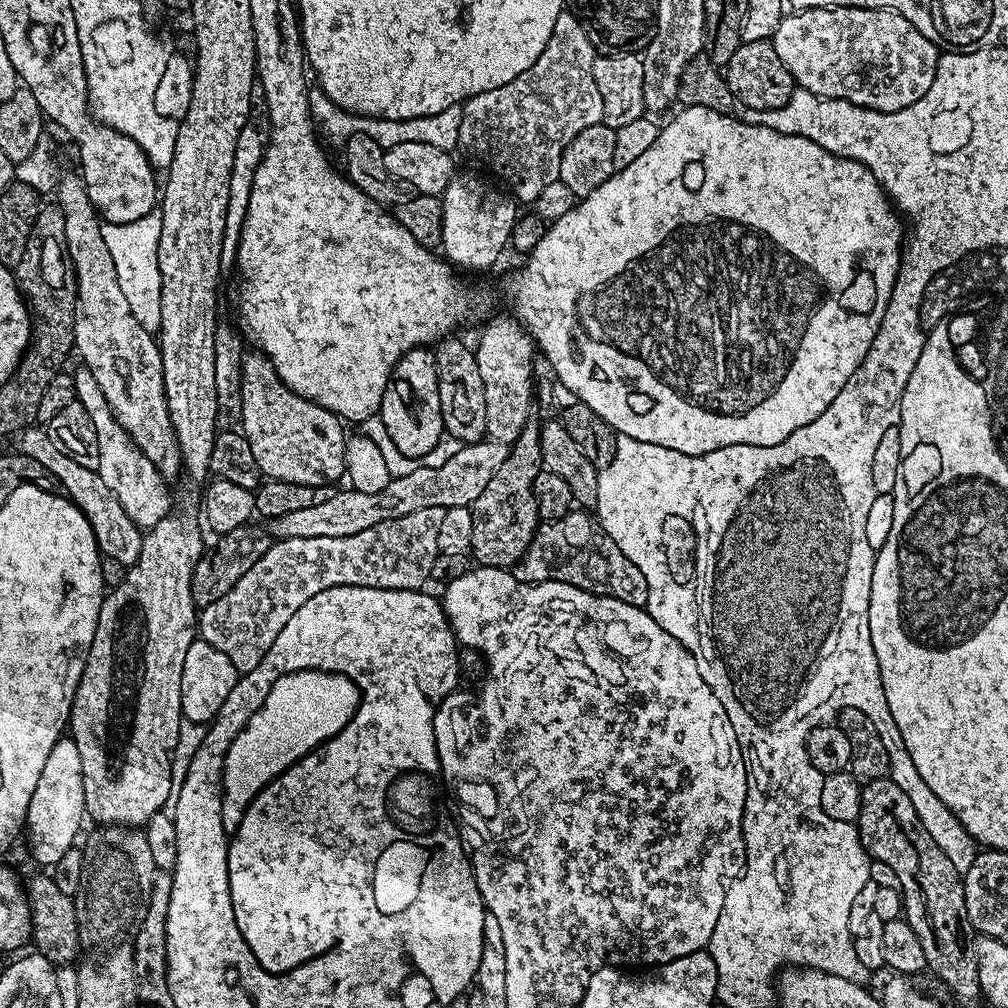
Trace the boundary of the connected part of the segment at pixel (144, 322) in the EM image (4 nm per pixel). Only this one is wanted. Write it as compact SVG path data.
M153 210L134 222L125 224L101 223L102 238L106 242L106 250L110 250L110 258L114 258L114 271L118 273L118 286L122 286L122 294L126 294L126 302L130 306L130 314L138 318L138 322L150 333L160 331L162 318L162 290L158 274L158 238L162 234L162 222L159 211Z

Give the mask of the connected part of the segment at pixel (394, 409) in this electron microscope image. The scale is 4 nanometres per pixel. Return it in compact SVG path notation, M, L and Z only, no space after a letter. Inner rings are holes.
M427 347L411 348L396 363L396 368L388 379L378 415L386 426L386 434L390 434L392 444L398 446L403 456L423 458L430 454L430 450L434 450L434 446L438 446L445 435L442 402L438 402L436 357Z

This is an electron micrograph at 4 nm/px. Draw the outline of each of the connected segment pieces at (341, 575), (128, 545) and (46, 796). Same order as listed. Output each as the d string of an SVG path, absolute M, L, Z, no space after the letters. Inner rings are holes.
M430 506L422 510L414 510L410 514L402 514L402 518L394 518L386 522L378 522L370 526L370 530L362 530L359 534L350 534L350 538L290 538L276 540L267 550L234 582L232 589L218 602L203 605L198 616L199 639L210 642L214 650L222 650L230 662L234 662L237 673L256 672L262 658L270 650L274 638L290 622L294 610L298 606L306 606L314 594L322 594L322 590L330 590L334 586L366 586L382 590L420 590L424 583L432 580L434 558L441 551L438 546L438 530L442 527L444 509Z
M29 426L19 433L17 439L19 453L34 458L52 475L52 479L57 485L60 483L65 488L61 489L90 522L90 526L94 530L97 549L104 556L114 558L114 562L125 566L138 562L144 541L142 529L132 521L130 514L126 514L126 510L122 510L118 498L114 498L114 494L106 487L106 482L102 482L102 478L97 474L95 468L87 468L81 466L79 462L74 462L74 458L66 455L50 438L47 429L36 427L40 426Z
M62 738L50 750L46 766L38 777L38 786L34 786L34 798L30 798L26 832L28 848L40 864L51 866L77 843L80 823L86 820L84 810L84 787L82 786L82 757L78 755L78 746L70 738Z

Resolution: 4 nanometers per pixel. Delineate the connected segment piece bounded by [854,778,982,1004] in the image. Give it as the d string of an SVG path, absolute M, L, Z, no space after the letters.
M890 778L875 780L863 785L862 806L858 818L854 821L860 831L860 841L873 861L885 864L896 875L895 883L900 889L900 895L904 897L903 915L914 934L918 936L922 948L925 951L927 971L933 972L950 991L956 995L960 1004L976 1004L982 999L980 990L980 963L976 957L974 943L974 929L968 922L966 914L966 898L964 897L964 877L942 854L942 850L930 838L926 826L922 826L918 810L914 810L914 802L906 798L906 790L898 786Z

